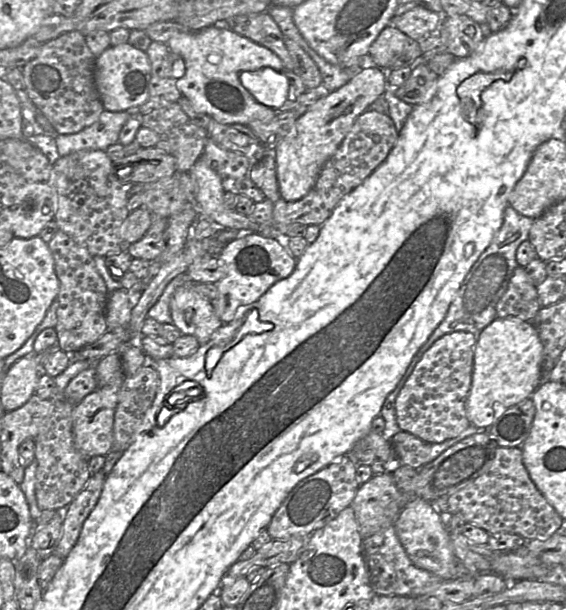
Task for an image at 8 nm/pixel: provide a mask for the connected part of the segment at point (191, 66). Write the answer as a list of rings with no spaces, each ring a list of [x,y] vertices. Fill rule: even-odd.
[[[215,25],[190,33],[180,33],[170,38],[166,43],[172,53],[183,59],[185,65],[185,73],[182,77],[176,79],[176,87],[198,111],[224,124],[248,125],[253,120],[269,122],[274,118],[277,110],[258,102],[240,82],[240,74],[244,71],[254,71],[263,67],[283,71],[285,69],[284,64],[273,51],[234,32],[229,27]]]

